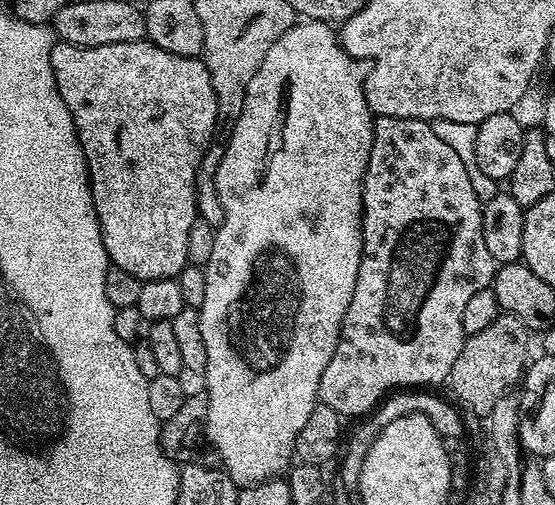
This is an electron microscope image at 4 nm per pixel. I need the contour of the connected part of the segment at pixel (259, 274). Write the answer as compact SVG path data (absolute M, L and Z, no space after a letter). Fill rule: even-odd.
M296 22L278 39L273 49L265 53L265 61L261 61L253 81L249 81L245 105L239 118L234 120L231 140L223 147L223 160L215 178L219 201L223 204L223 217L215 232L213 253L205 265L205 301L198 312L207 349L205 432L219 450L222 466L236 485L250 485L282 476L292 466L297 433L301 433L305 421L309 421L309 413L313 413L320 402L321 373L325 373L325 365L329 365L337 349L343 318L349 309L349 301L353 301L353 289L363 260L364 179L375 140L375 119L368 92L367 95L363 92L363 83L351 62L352 56L345 50L336 28L334 31L327 23Z

